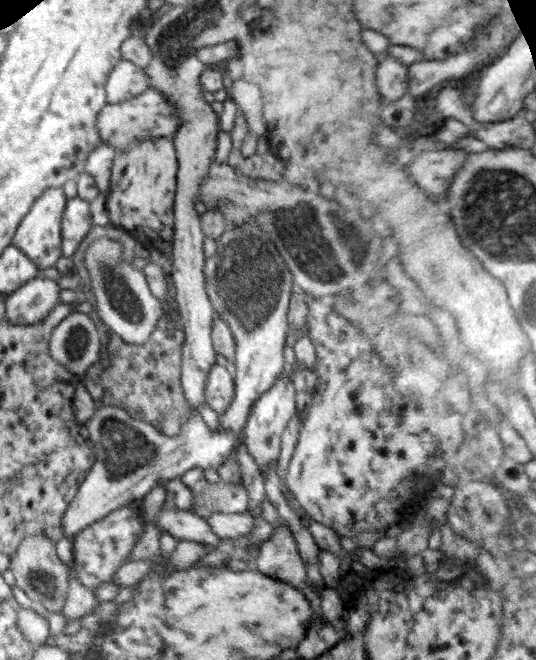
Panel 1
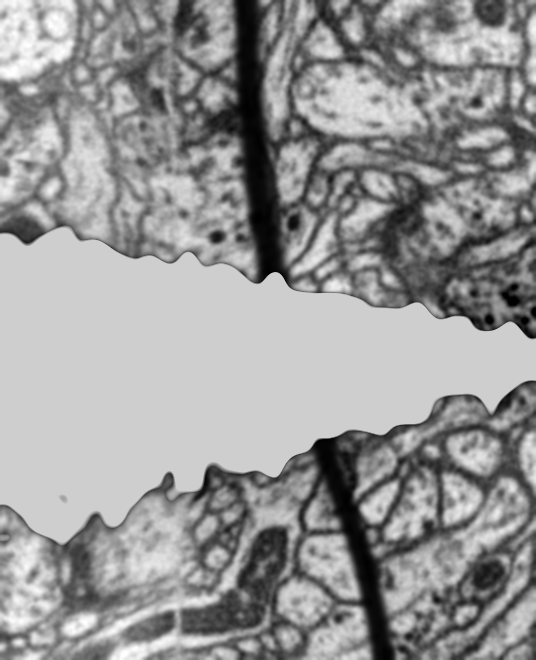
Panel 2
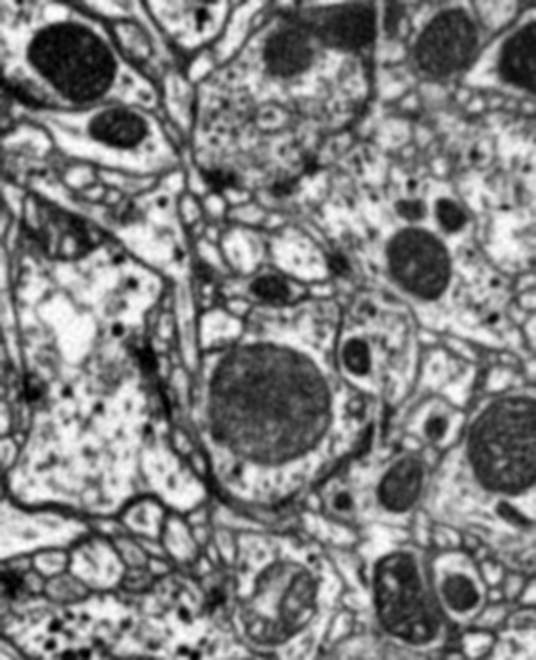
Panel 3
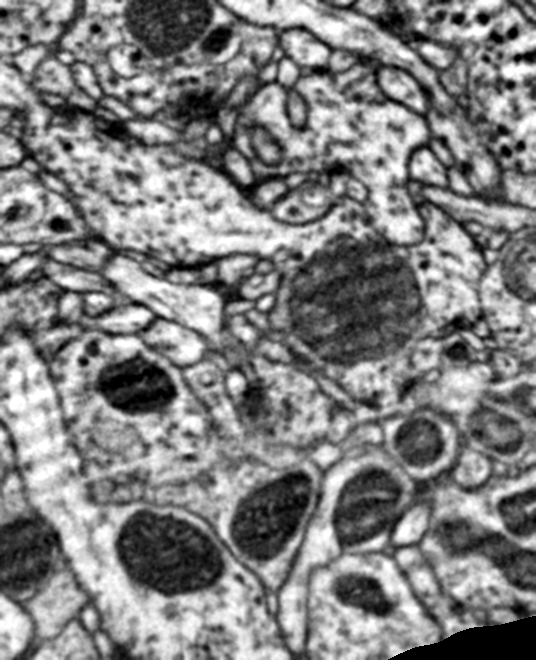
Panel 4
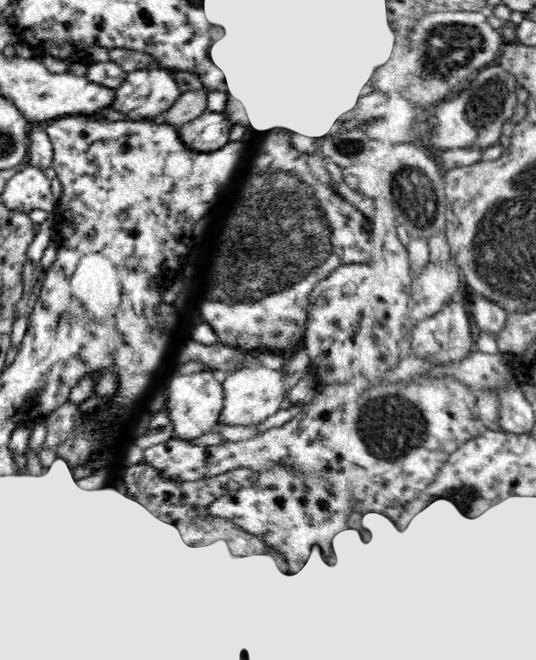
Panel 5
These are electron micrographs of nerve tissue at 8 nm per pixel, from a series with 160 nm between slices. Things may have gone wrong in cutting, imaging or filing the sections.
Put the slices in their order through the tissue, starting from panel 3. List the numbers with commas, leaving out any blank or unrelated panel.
3, 5, 4, 2, 1

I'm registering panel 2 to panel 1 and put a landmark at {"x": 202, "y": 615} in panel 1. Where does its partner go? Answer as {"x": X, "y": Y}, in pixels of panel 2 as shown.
{"x": 419, "y": 114}

